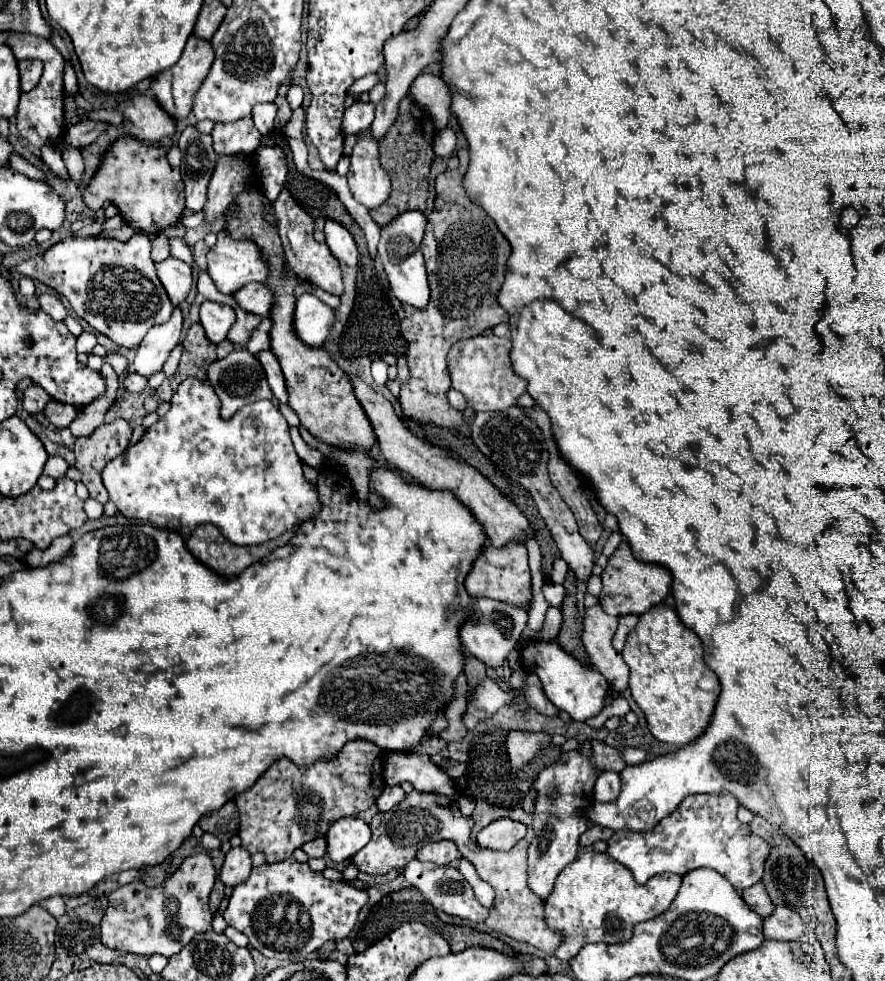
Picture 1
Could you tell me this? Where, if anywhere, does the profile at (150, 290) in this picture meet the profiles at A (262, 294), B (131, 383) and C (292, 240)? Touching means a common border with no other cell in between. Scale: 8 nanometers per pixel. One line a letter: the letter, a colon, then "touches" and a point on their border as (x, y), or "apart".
A: apart
B: apart
C: apart

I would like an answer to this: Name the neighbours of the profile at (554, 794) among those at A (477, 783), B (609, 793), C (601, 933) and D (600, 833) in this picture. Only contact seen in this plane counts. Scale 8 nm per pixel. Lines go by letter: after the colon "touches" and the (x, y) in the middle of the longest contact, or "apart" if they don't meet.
A: touches (535, 791)
B: touches (593, 788)
C: touches (558, 875)
D: touches (582, 833)

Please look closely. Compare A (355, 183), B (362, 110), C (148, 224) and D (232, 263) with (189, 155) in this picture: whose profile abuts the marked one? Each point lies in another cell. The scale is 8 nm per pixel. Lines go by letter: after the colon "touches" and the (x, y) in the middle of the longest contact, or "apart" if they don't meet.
A: apart
B: apart
C: touches (183, 186)
D: apart

